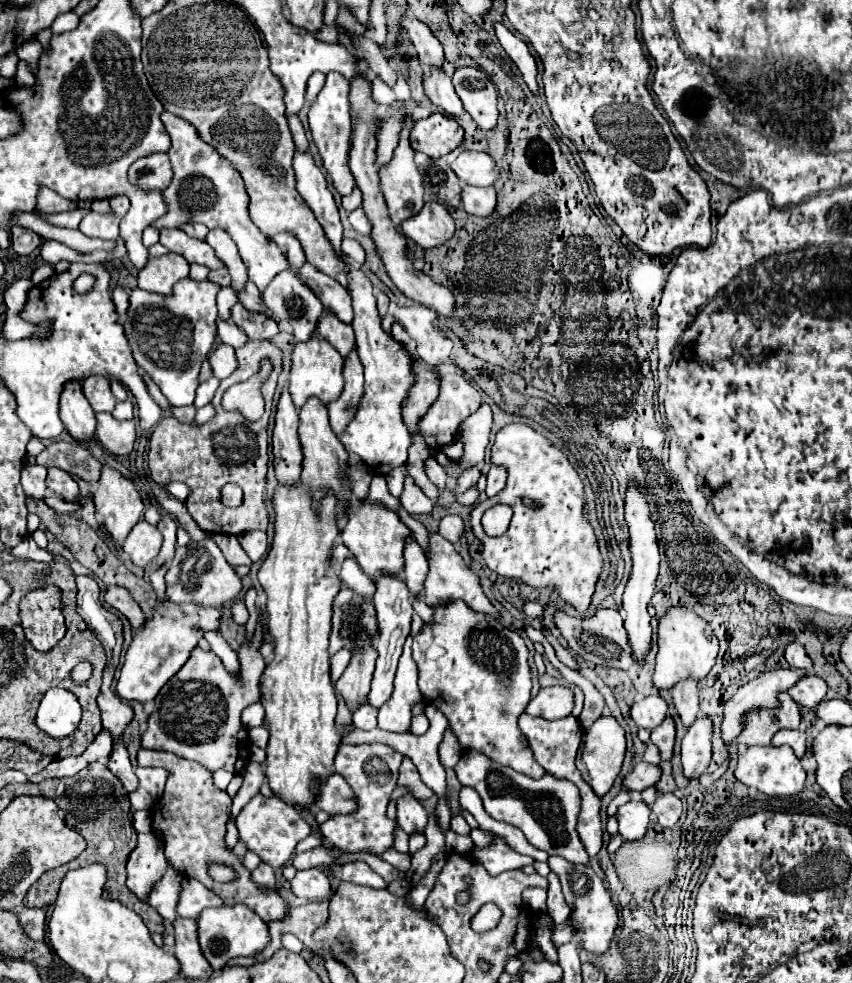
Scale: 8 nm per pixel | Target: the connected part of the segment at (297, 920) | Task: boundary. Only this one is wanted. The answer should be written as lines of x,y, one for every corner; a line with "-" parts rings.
329,901
309,902
306,905
291,908
283,921
272,921
268,923
271,943
258,955
249,957
238,957
232,959
228,965
251,966
258,962
264,962
282,948
282,934
284,931
294,933
306,949
316,951
322,949
318,943
312,941
312,933
326,921
329,915

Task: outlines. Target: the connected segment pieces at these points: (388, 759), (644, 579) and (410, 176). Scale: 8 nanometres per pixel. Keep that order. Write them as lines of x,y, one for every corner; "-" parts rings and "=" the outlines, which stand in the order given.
368,743
368,745
342,745
334,767
336,771
346,779
346,783
352,787
356,795
358,809
348,815
332,815
328,821
320,825
320,833
336,847
352,853
370,853
380,857
384,851
390,851
394,847
394,831
398,823
386,815
386,807
390,803
392,789
398,785
398,767
400,767
402,755
392,751
388,745
380,743
=
630,479
628,489
626,489
626,499
624,499
624,511
626,511
626,525
630,529
630,551
632,551
632,575
626,583
626,591
622,597
622,609
624,609
624,627
628,631
630,637
630,645
632,645
632,655
634,659
644,659
648,649
650,649
650,635
652,635
652,627
650,627
650,615
646,611
650,597
654,595
654,583
658,577
658,563
660,563
660,555
658,555
658,539
654,533
654,523
650,519
650,507
648,507
648,499
640,487
640,483
636,479
=
408,117
404,119
404,127
400,131
400,143
392,155
392,159
388,161
388,167
380,167
378,169
378,175
380,175
380,189
384,193
384,201
386,201
386,207
388,207
388,213
390,213
390,219
392,223
400,225
404,219
412,217
414,213
420,211
420,207
424,205
424,187
422,187
422,177
414,165
414,149
410,147
410,129
414,125
414,119

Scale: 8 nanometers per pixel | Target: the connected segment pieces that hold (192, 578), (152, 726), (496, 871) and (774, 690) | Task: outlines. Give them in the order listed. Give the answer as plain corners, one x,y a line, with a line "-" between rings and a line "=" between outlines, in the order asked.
210,539
190,541
186,547
176,547
176,557
166,573
166,595
174,603
200,603
202,607
224,607
234,603
242,593
242,581
226,563
218,545
=
258,619
258,629
254,643
244,643
238,651
240,659
240,679
232,677
220,657
212,651
194,647
188,663
162,687
156,697
154,713
148,719
148,729
142,735
144,749
168,751
184,759
194,759
210,771
230,771
242,773
250,757
250,739
246,727
240,723
240,713
244,707
260,699
258,683
266,667
258,653
262,645
262,623
=
492,835
492,841
486,847
474,845
474,849
470,853
490,875
500,875
502,871
522,869
524,865
532,865
534,863
532,857
520,855
518,851
514,851
506,843
506,839
500,837
500,835
=
776,669
762,673
758,679
748,681
744,687
738,689
738,693
726,703
724,707
724,721
722,721
722,739
726,745
730,745
740,729
742,729
742,717
748,709
760,709
760,707
778,707
776,695
780,691
790,689
798,679
800,671
790,669

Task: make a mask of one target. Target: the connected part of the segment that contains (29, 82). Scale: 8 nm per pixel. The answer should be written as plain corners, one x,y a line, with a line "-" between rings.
20,60
16,72
14,77
14,80
17,80
15,81
16,85
20,85
20,87
31,87
36,82
32,73
30,73
30,66
26,62

